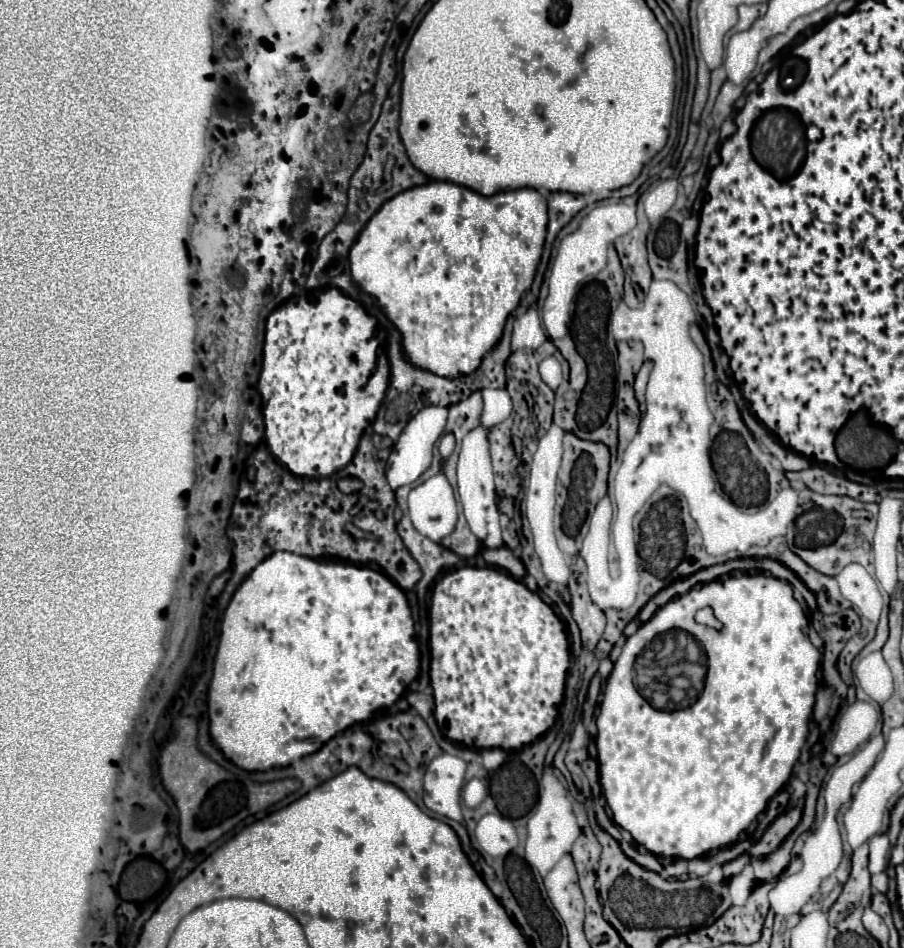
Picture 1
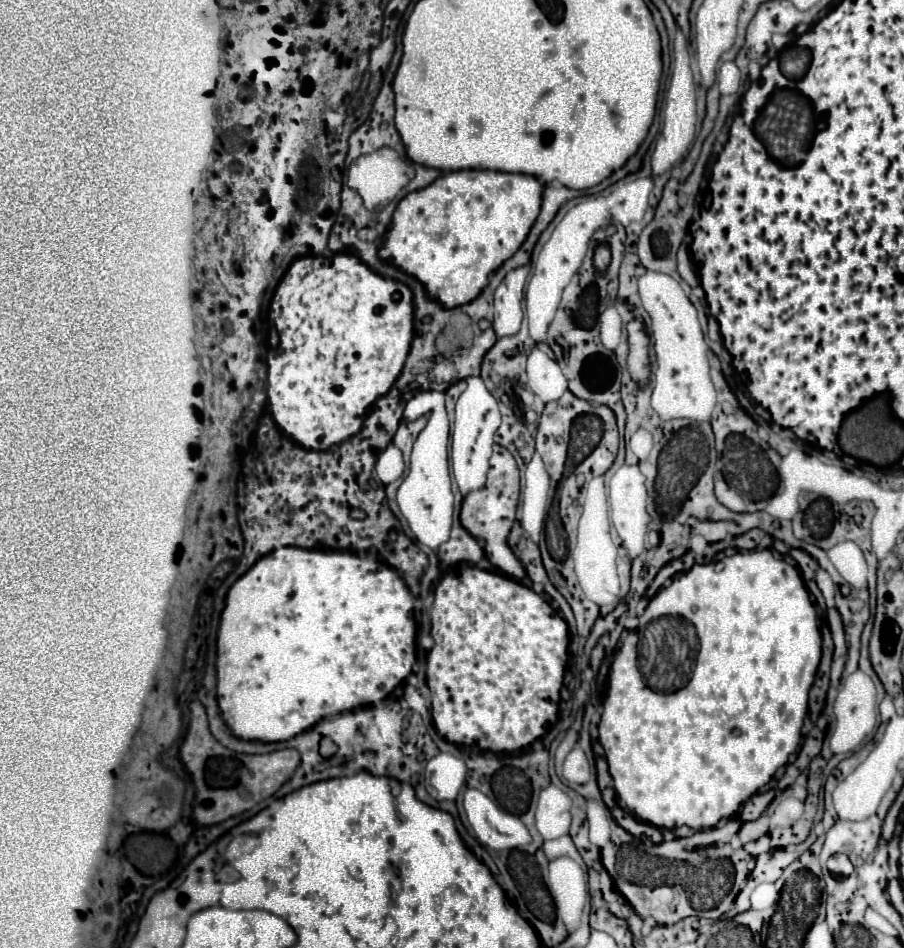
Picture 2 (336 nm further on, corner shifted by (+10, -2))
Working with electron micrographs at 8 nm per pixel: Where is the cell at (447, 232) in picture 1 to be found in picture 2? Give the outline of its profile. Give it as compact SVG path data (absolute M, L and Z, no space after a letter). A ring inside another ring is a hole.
M476 169L444 173L444 175L440 175L434 183L430 183L428 187L408 193L408 195L398 203L398 207L396 207L396 211L394 211L394 215L392 215L392 217L394 217L394 219L392 219L392 225L390 225L390 229L386 231L384 241L382 241L382 247L380 247L380 251L378 251L378 257L380 257L382 261L386 261L386 263L396 265L402 273L416 277L416 279L424 285L424 291L426 291L426 295L428 295L428 299L440 303L444 309L460 307L460 305L466 305L466 303L470 303L472 299L476 299L476 297L482 293L482 289L488 285L490 275L492 275L494 271L498 271L498 269L520 249L520 245L522 245L524 239L528 237L528 231L532 229L532 223L536 221L536 215L540 213L540 203L542 203L542 185L540 185L538 179L532 177L532 175L516 175L516 173L500 173L500 171L476 171Z

